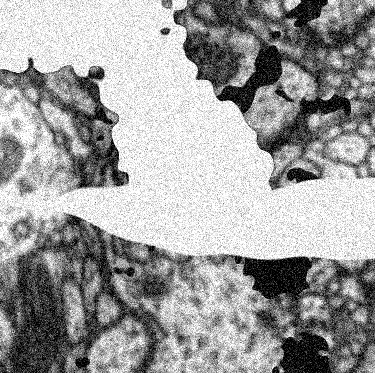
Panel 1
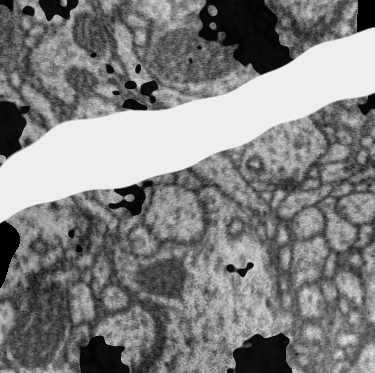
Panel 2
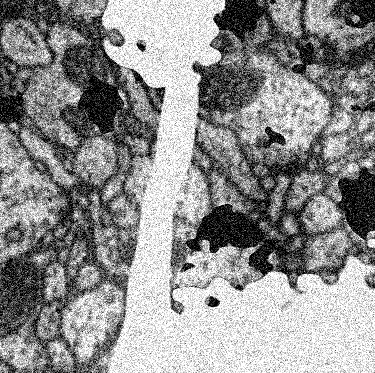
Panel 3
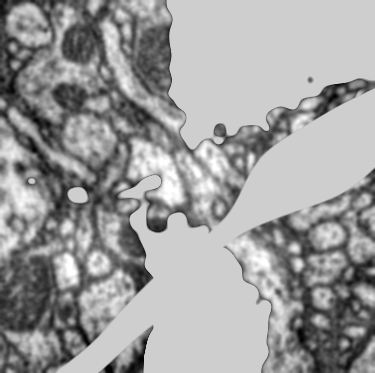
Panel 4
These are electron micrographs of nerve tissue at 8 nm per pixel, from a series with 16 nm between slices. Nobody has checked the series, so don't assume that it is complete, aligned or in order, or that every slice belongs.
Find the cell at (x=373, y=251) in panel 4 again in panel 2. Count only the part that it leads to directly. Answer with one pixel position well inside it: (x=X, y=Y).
(x=342, y=235)

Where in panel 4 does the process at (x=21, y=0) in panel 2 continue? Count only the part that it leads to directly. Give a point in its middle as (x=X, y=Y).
(x=27, y=23)

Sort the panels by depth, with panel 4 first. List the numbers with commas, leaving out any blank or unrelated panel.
4, 2, 3, 1

